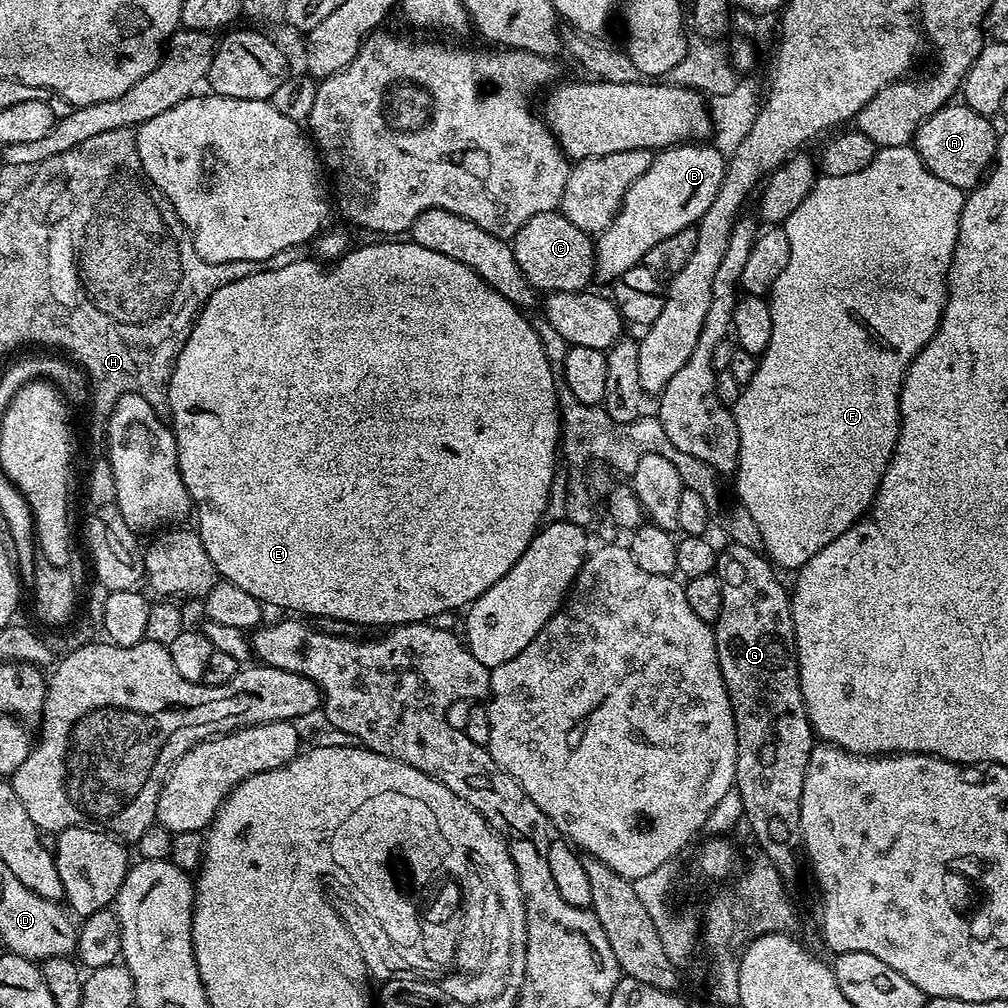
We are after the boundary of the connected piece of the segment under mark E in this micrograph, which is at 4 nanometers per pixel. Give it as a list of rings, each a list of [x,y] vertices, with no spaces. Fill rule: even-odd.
[[[400,242],[361,243],[360,248],[353,247],[331,266],[325,266],[315,259],[312,261],[297,258],[290,266],[282,266],[282,270],[266,270],[250,274],[250,278],[238,278],[238,282],[222,286],[222,290],[218,290],[200,309],[200,314],[190,330],[190,338],[186,338],[186,346],[182,346],[178,354],[168,383],[168,411],[170,427],[176,433],[178,466],[182,482],[192,495],[193,505],[198,512],[200,508],[198,531],[202,538],[202,546],[206,546],[206,554],[210,554],[210,562],[214,562],[217,573],[223,579],[234,582],[234,586],[246,590],[246,594],[254,594],[254,598],[258,598],[261,604],[265,606],[273,604],[276,608],[285,608],[288,611],[285,613],[288,614],[342,620],[348,626],[352,624],[395,626],[428,622],[436,618],[432,616],[452,612],[455,608],[467,609],[468,605],[474,603],[479,596],[486,594],[486,590],[490,590],[490,586],[494,586],[498,578],[506,575],[510,566],[518,562],[518,558],[522,558],[526,546],[530,546],[545,519],[543,516],[548,508],[548,495],[552,492],[552,479],[556,476],[556,460],[558,464],[560,406],[556,398],[558,382],[551,372],[546,354],[543,353],[542,342],[531,328],[529,317],[521,309],[514,307],[509,300],[502,298],[502,294],[498,294],[498,290],[491,288],[478,274],[474,274],[470,266],[462,266],[462,262],[446,258],[446,254],[434,254],[434,250],[426,250],[426,246],[418,246],[411,242],[396,243]]]

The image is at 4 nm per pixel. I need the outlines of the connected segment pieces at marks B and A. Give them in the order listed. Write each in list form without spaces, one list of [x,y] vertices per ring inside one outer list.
[[[689,142],[657,151],[646,174],[626,190],[626,198],[612,225],[599,233],[595,241],[596,276],[615,282],[623,272],[643,261],[650,246],[658,246],[662,238],[670,238],[670,234],[698,223],[702,214],[710,210],[714,194],[722,186],[725,163],[725,153],[711,148],[708,142]]]
[[[949,102],[918,126],[914,137],[916,153],[942,182],[971,190],[985,179],[996,159],[998,131],[992,123],[989,117],[970,110],[963,102]]]

